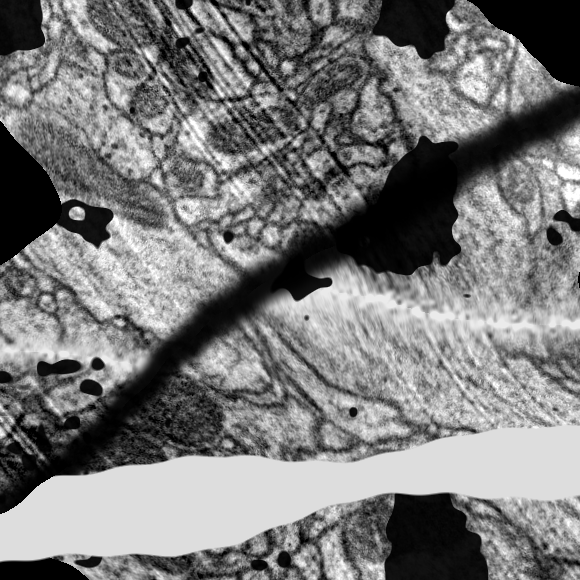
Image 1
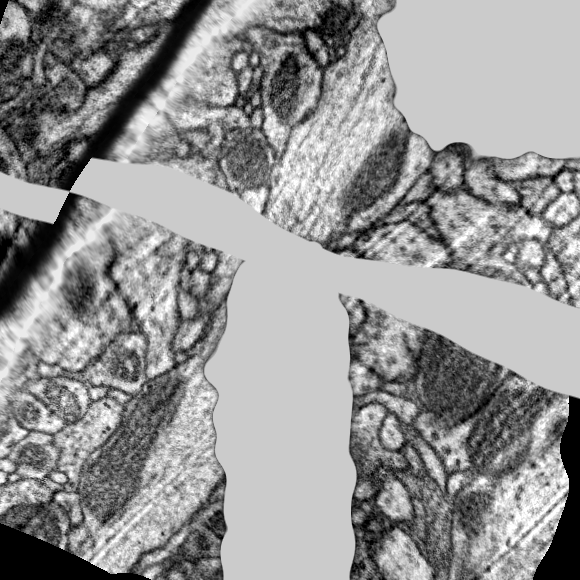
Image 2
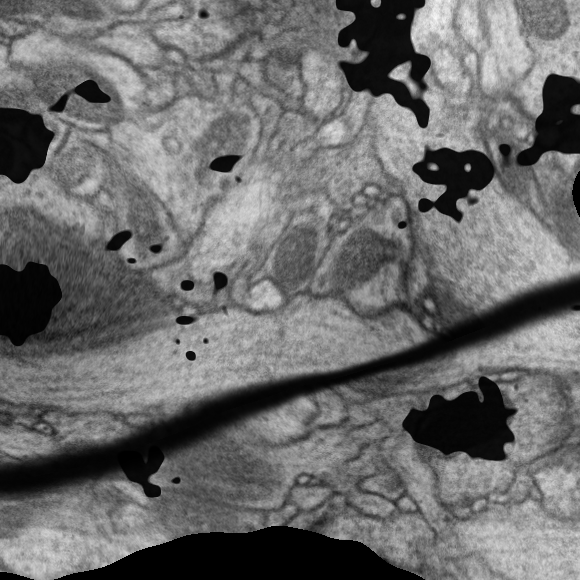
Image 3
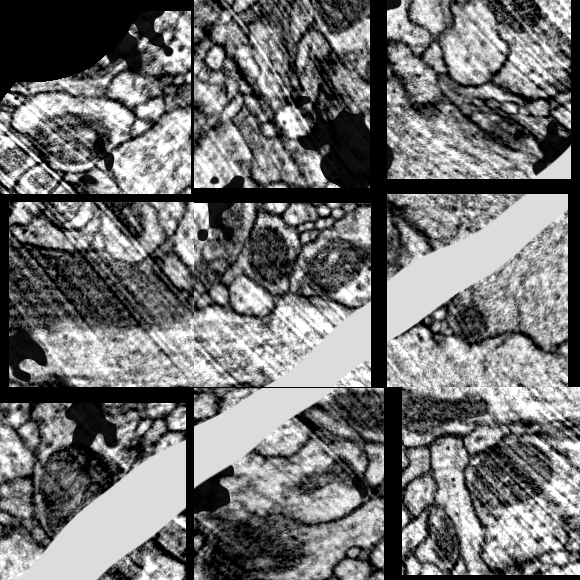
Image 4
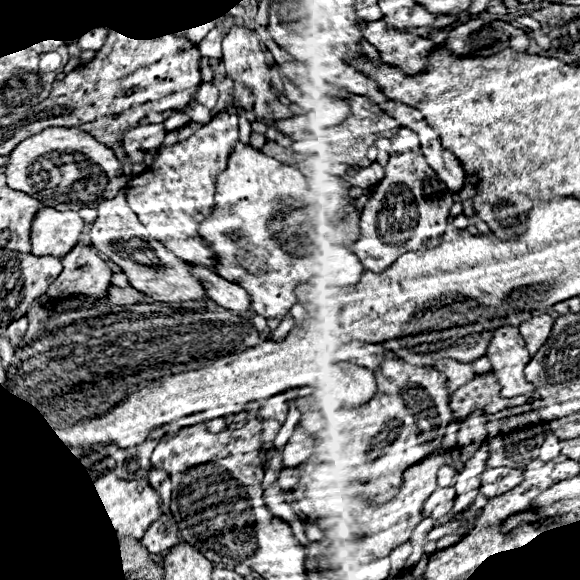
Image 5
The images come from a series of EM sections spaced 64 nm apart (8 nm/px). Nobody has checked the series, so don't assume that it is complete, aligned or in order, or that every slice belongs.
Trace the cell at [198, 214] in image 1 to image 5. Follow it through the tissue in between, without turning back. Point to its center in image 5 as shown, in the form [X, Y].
[271, 236]

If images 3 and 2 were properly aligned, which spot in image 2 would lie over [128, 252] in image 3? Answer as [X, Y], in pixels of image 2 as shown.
[129, 388]

